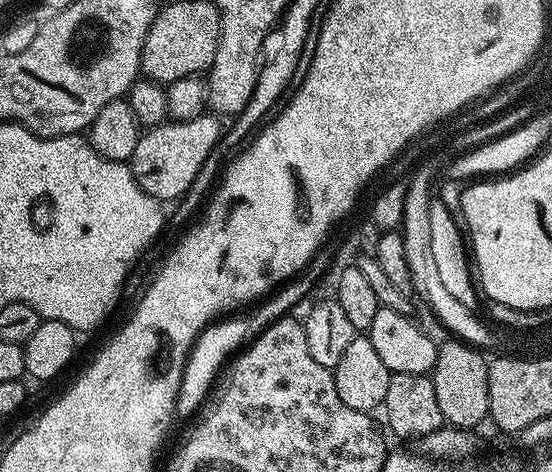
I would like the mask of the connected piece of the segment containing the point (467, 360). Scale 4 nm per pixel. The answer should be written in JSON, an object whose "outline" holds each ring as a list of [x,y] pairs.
{"outline":[[[448,337],[436,348],[436,364],[430,372],[434,381],[434,393],[438,396],[438,406],[442,409],[445,424],[476,429],[480,422],[488,419],[488,365],[475,346],[469,345],[459,338]]]}

